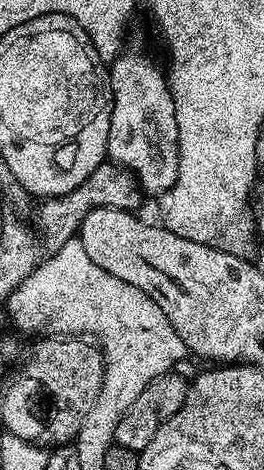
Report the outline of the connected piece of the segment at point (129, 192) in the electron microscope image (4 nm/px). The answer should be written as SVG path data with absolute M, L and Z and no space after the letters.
M104 160L101 165L85 180L85 184L79 184L73 192L62 194L60 198L49 198L42 203L39 210L39 230L43 233L43 242L48 246L48 251L61 248L66 241L76 237L79 233L79 225L85 220L93 208L117 208L118 210L138 211L139 205L145 199L144 191L135 179L134 174L124 170L122 166L116 166L110 160Z

